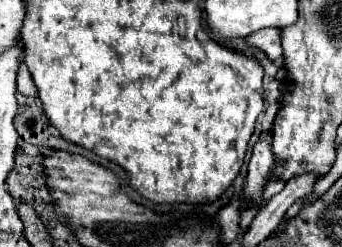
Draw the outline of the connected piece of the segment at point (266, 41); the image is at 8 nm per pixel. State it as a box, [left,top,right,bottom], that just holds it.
[247,29,283,59]

